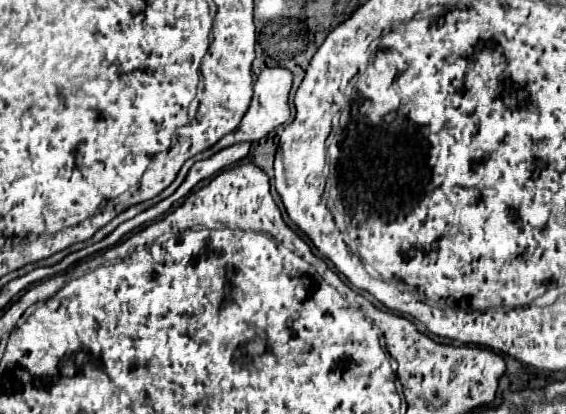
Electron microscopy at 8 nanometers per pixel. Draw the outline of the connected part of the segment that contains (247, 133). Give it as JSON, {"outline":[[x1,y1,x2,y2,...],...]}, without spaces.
{"outline":[[270,67,270,69,264,69,260,75,258,75,258,79,256,79,256,83,254,83,254,99,252,99,252,103,250,103,250,109,246,111,246,115,244,115,244,119,240,121,240,127,236,129,236,131,232,131,232,133,228,133,228,135,224,135,216,145,212,145,206,153,202,151,202,153,198,153,196,157,192,157,192,159,188,159,186,163,184,163,184,167,180,169,180,173,178,173,178,177,176,177,176,181,168,187,168,189,164,189,158,197,154,197,154,199,150,199,150,201,144,201,144,203,138,203,138,205,132,205,132,207,128,207,126,211,122,211,120,215,117,215,108,223,108,225,104,225,100,231,96,231,96,235,92,237,92,239,88,239,88,241,84,241,82,245,86,247,87,245,92,245,99,241,102,241,104,237,106,237,109,233,111,233,118,225,124,223,132,217,136,217,140,211,144,211,144,209,148,209,148,207,152,207,152,205,156,205,158,201,162,201,162,199,166,199,168,195,172,195,176,189,178,189,178,185,184,181,184,177,186,177,186,173,188,173,188,169,196,163,196,161,200,161,200,159,206,159,206,157,210,157,210,155,214,155,214,153,218,153,220,149,224,149,224,147,230,147,230,145,234,145,234,143,240,143,240,141,256,141,256,139,262,139,266,133,270,133,272,129,276,129,278,125,282,125,282,123,286,123,288,119,290,119,290,107,288,107,288,95,290,95,290,89,292,89,292,81,294,81,294,75,288,71,288,69,284,69,284,67]]}

